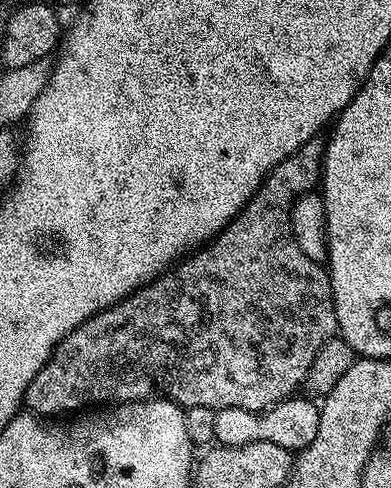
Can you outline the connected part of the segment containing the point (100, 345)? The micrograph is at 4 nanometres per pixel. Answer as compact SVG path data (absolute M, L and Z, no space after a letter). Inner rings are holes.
M316 138L306 141L297 152L290 154L290 158L283 160L264 179L264 185L252 195L248 205L207 244L183 257L175 267L163 272L149 284L145 284L136 292L131 292L125 300L120 300L114 306L94 314L89 320L82 322L82 326L78 326L70 335L62 338L62 342L53 350L46 366L38 370L34 382L30 382L30 386L24 392L23 407L37 416L56 418L64 414L60 412L76 414L81 410L91 409L93 406L115 406L149 399L153 395L152 384L160 391L157 393L161 397L173 400L185 410L194 406L206 406L217 410L239 410L244 414L260 414L273 408L275 404L281 404L283 400L289 399L299 389L296 387L299 384L301 387L307 381L308 372L320 348L327 340L333 339L338 332L329 269L324 264L306 258L306 254L302 254L302 249L298 247L298 242L294 242L294 234L290 230L292 203L304 193L313 191L322 180L325 145L321 141L319 144L318 141L319 139Z

